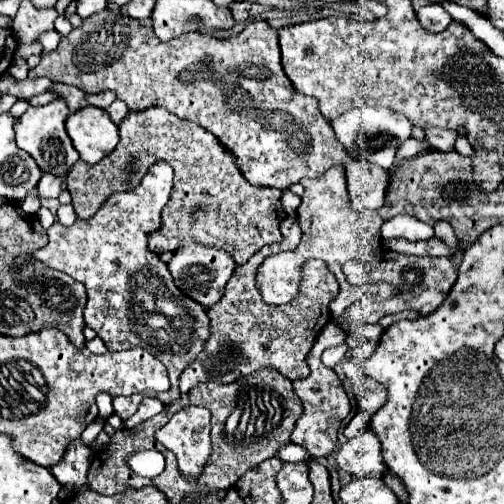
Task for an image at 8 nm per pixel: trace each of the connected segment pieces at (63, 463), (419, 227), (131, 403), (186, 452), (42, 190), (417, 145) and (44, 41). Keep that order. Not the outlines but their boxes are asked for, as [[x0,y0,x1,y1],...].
[[50,440,92,494],[382,216,434,240],[112,396,142,420],[156,406,210,478],[36,174,66,198],[396,138,428,160],[38,30,60,52]]

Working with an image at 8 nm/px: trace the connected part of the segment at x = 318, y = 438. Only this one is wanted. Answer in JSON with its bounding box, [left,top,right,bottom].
[290,322,350,458]

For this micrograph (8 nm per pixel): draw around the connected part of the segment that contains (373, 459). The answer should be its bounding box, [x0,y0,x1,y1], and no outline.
[336,432,386,476]

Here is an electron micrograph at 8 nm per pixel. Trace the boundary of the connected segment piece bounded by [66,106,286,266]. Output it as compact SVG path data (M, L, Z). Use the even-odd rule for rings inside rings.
M160 106L130 112L118 128L120 142L112 154L94 166L78 160L66 176L78 218L92 218L112 192L120 192L120 184L128 178L128 164L134 158L138 162L138 176L140 172L148 172L152 164L164 160L174 170L174 186L170 200L162 210L160 228L148 234L150 252L176 252L178 248L196 242L226 250L236 266L242 266L262 246L282 242L280 222L286 218L282 192L248 184L244 176L240 176L232 154L210 132Z

